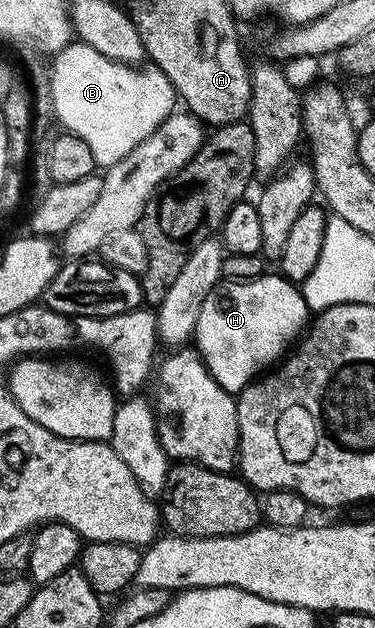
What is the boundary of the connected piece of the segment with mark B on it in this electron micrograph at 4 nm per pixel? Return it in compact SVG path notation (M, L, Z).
M73 41L64 50L55 52L51 67L55 118L64 126L61 128L65 132L82 137L82 141L90 145L90 153L94 153L97 164L104 169L122 161L122 157L129 155L141 141L153 135L165 117L173 114L175 103L178 103L172 83L157 67L149 66L148 71L138 71L142 69L116 62L81 41Z

